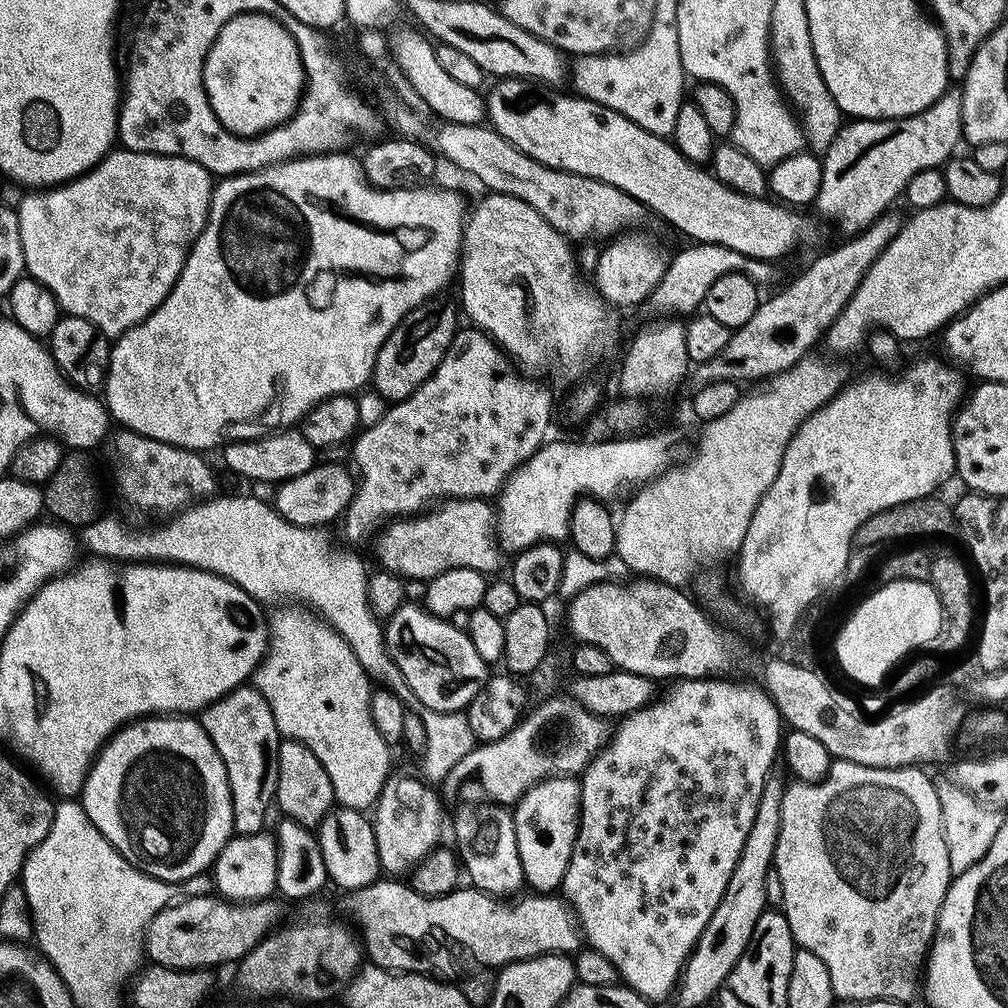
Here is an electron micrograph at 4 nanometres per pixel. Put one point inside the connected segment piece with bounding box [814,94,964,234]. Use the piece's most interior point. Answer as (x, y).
(866, 168)

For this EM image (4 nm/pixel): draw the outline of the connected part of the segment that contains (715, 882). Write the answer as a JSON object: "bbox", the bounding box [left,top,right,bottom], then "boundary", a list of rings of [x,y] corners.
{"bbox":[562,678,782,1002],"boundary":[[[705,678],[673,683],[669,687],[672,689],[664,697],[653,699],[651,703],[625,715],[619,721],[621,724],[617,726],[616,733],[611,733],[607,743],[588,763],[580,780],[580,823],[577,826],[569,865],[566,866],[562,896],[575,915],[583,939],[613,963],[617,977],[627,987],[649,1002],[664,1000],[671,992],[673,995],[677,991],[685,962],[695,950],[698,938],[702,930],[706,930],[718,902],[722,902],[722,894],[726,894],[730,874],[734,874],[734,866],[742,854],[742,846],[746,846],[750,826],[754,826],[764,780],[777,763],[778,753],[782,748],[782,721],[772,697],[759,683],[739,684],[732,679],[736,678]]]}

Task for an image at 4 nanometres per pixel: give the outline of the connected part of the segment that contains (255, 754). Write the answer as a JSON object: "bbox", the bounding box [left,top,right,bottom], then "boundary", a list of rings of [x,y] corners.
{"bbox":[199,686,282,836],"boundary":[[[241,686],[228,692],[222,699],[216,700],[199,713],[201,726],[210,734],[222,762],[226,766],[226,778],[232,795],[232,826],[239,835],[249,836],[255,832],[265,831],[268,820],[268,807],[273,807],[278,786],[278,750],[282,739],[274,714],[254,686]]]}

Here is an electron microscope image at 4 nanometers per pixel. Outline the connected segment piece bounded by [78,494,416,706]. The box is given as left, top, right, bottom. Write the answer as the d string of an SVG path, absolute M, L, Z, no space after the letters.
M249 494L243 496L223 496L217 495L215 498L199 501L173 515L165 524L160 524L157 528L148 528L145 532L139 532L136 528L131 528L128 524L123 524L116 516L107 516L101 514L96 520L90 522L88 525L81 527L78 532L78 540L81 545L84 544L89 548L89 553L95 557L105 558L107 560L114 560L117 562L163 562L165 564L184 564L188 568L201 568L207 572L218 574L222 578L226 578L230 582L234 582L242 590L246 590L246 594L250 594L255 600L267 602L267 600L280 600L283 596L289 596L289 601L299 602L301 605L307 606L313 613L319 615L321 620L327 622L333 630L339 634L343 640L348 643L350 650L354 650L354 658L358 658L358 662L362 666L362 670L369 678L373 685L379 686L381 689L388 689L393 692L405 706L412 706L416 704L416 695L414 690L410 690L410 686L406 686L406 678L402 678L402 674L398 670L398 666L388 656L388 650L384 647L384 630L381 621L372 615L372 607L368 605L368 577L370 575L369 569L364 569L364 564L352 552L343 552L340 548L332 548L332 544L328 541L327 527L321 526L319 528L303 528L297 524L286 522L283 518L276 513L275 507L266 501L258 501L257 498Z

